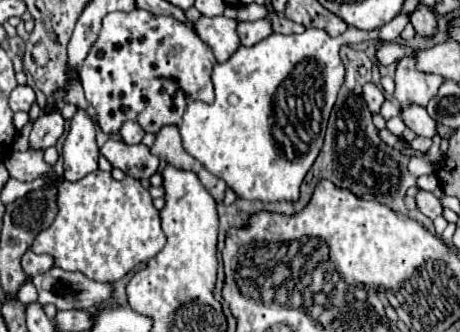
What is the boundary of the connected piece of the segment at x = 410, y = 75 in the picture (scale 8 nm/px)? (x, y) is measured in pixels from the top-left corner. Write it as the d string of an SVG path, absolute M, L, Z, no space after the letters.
M406 57L406 59L398 61L394 81L396 81L394 97L398 99L400 107L406 109L410 105L426 107L428 101L438 93L438 87L442 85L444 79L438 75L428 75L428 73L416 71L414 61L410 61Z

